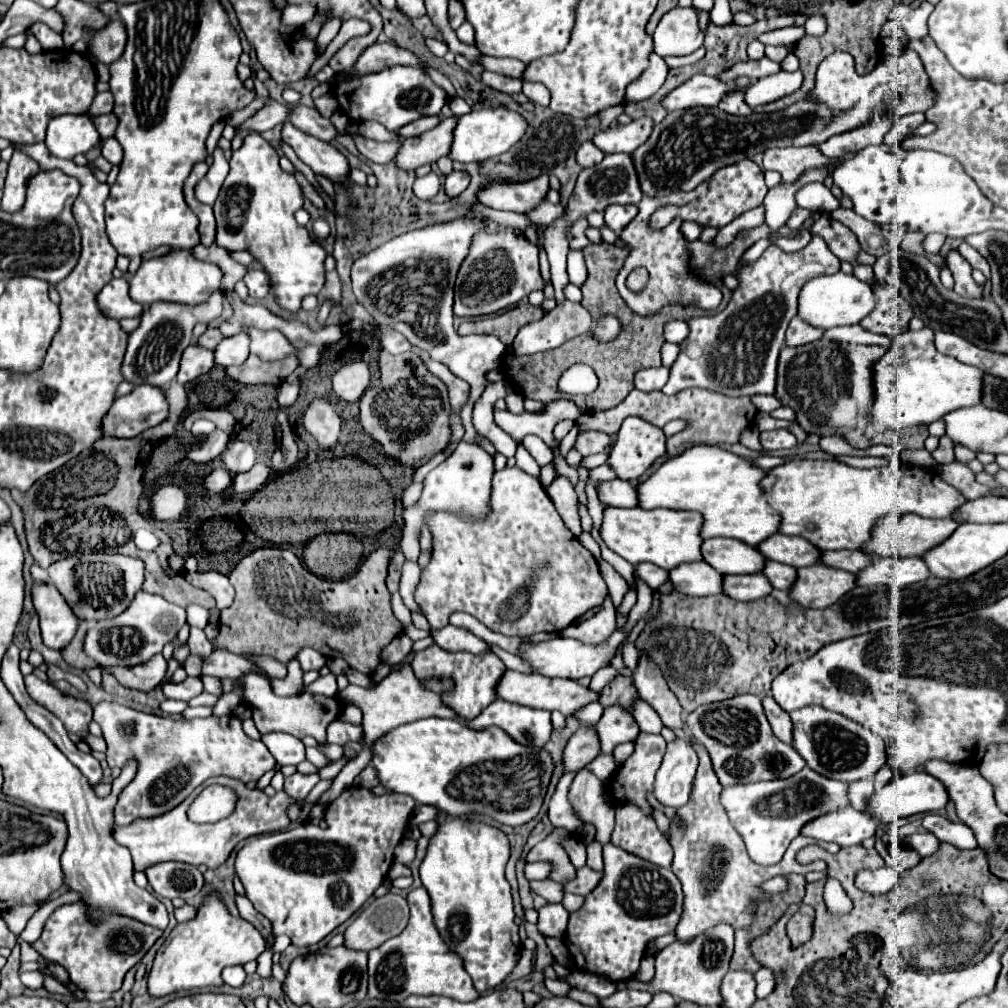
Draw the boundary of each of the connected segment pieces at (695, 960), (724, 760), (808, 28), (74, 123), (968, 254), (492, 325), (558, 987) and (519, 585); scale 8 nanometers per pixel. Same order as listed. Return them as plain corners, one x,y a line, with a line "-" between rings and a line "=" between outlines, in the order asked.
715,924
709,928
709,932
703,932
701,936
695,936
689,940
689,944
681,944
675,940
673,944
665,946
659,950
655,956
655,978
651,982
643,983
635,977
629,981
617,983
617,989
639,988
647,992
659,992
665,990
681,1000
691,1000
695,1004
705,1004
705,1006
717,1006
721,1002
719,996
719,984
721,978
729,972
729,960
733,954
733,928
729,924
=
741,694
723,702
703,704
695,708
685,722
695,740
707,748
721,784
789,778
805,766
805,760
789,744
773,736
759,696
=
811,16
803,28
805,28
805,34
809,36
821,36
825,32
825,20
821,16
=
65,114
49,122
45,144
57,158
71,160
75,154
85,154
101,142
101,136
89,116
=
963,242
961,246
959,246
959,254
971,264
971,266
977,266
979,270
989,270
989,264
987,264
987,260
975,250
975,248
971,248
967,242
=
529,302
517,304
513,310
507,310
501,316
495,318
483,318
483,320
463,320
459,326
459,334
495,334
503,344
513,342
515,334
519,332
519,320
521,316
529,316
531,306
=
545,978
544,985
547,986
547,990
553,996
559,996
559,998
567,998
569,992
571,992
571,986
565,984
563,980
549,980
549,978
=
515,466
495,472
491,508
493,512
477,524
469,524
445,512
427,518
427,528
433,534
433,554
431,562
421,572
415,600
423,608
431,628
443,628
451,612
467,612
493,632
523,638
539,632
561,632
587,610
605,602
609,590
597,560
563,524
551,498
535,476

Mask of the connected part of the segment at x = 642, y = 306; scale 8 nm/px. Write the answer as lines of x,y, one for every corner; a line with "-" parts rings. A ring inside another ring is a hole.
705,180
703,184
699,184
691,192
675,192
675,194
669,194
669,196
663,196
663,198
643,196
643,200
639,202
639,214
619,232
619,240
623,240
625,248
629,248
629,256
625,258
625,264
619,270
615,284
617,284
621,298
625,300
625,304
629,304
629,310
633,314
653,316
665,306
697,306
701,310
715,310
721,304
721,290
715,284
707,282
697,272
689,274
689,268
691,268
689,266
689,240
681,232
683,220
675,218
663,230
649,230
649,226
647,226
649,216
655,212
657,206
661,206
661,204
685,206
691,200
695,200
701,192
705,192
707,186
709,186
709,180
-
637,268
645,268
649,272
649,282
641,292
631,292
625,286
625,280

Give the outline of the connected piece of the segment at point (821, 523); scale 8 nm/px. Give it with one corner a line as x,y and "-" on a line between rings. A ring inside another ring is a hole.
793,460
765,472
761,490
769,506
781,514
779,532
805,536
821,550
861,548
875,520
887,514
919,514
925,518
947,518
965,498
935,470
927,468
851,468
835,460
-
813,532
813,534
809,534

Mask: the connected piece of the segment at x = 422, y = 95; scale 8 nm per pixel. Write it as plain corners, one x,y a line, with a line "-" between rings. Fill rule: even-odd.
391,66
381,72
369,72
357,78
353,78
353,68
347,68
337,72
331,92
345,116
355,122
375,120
387,130
403,128
405,124
423,116
437,116
447,100
447,94
423,70
411,66

